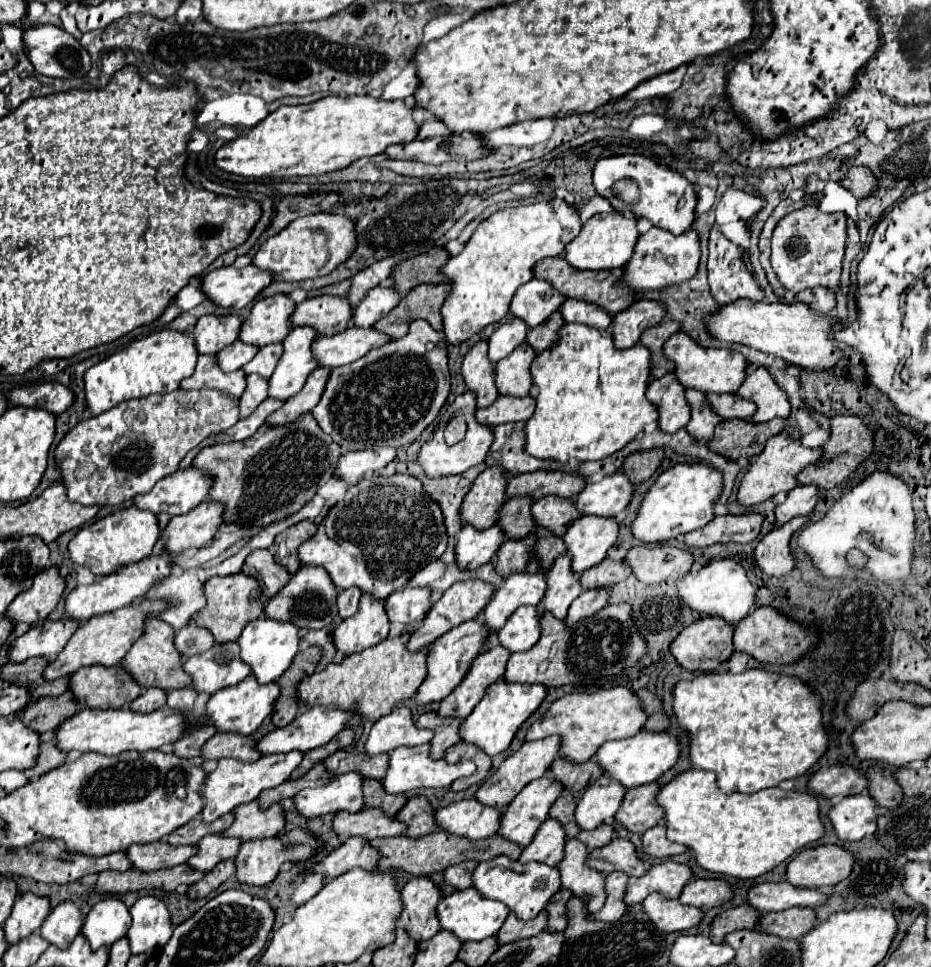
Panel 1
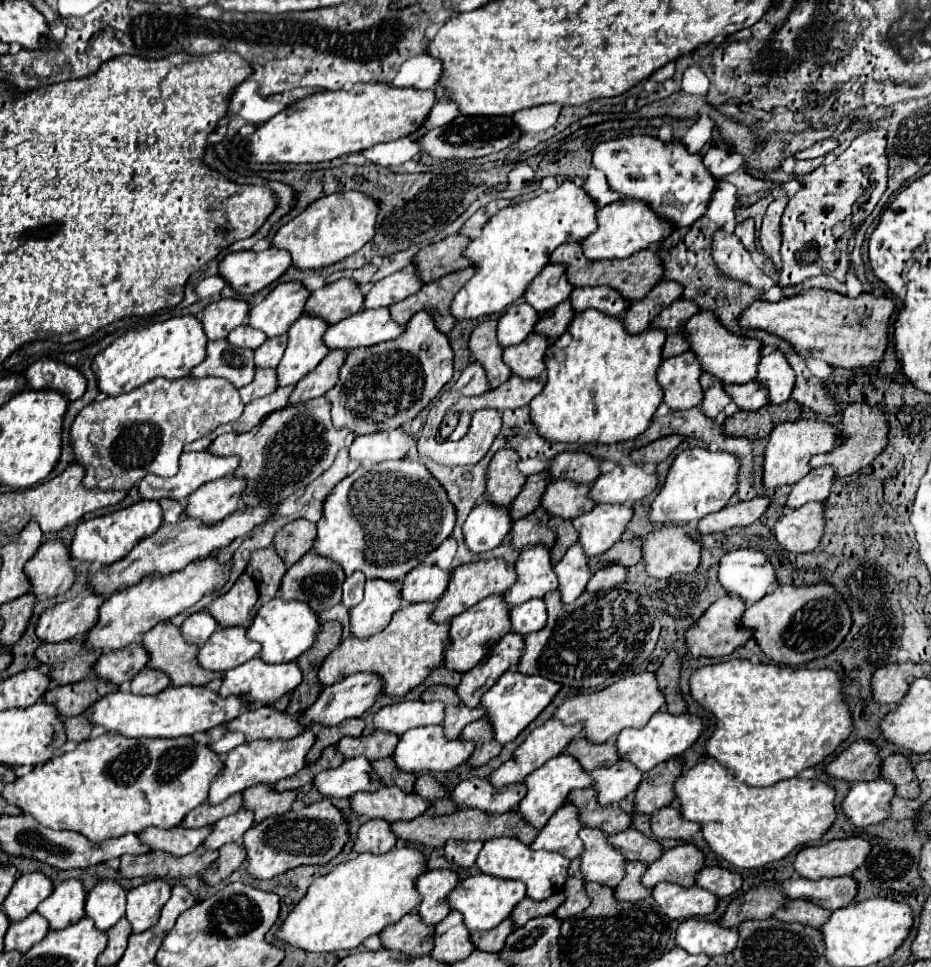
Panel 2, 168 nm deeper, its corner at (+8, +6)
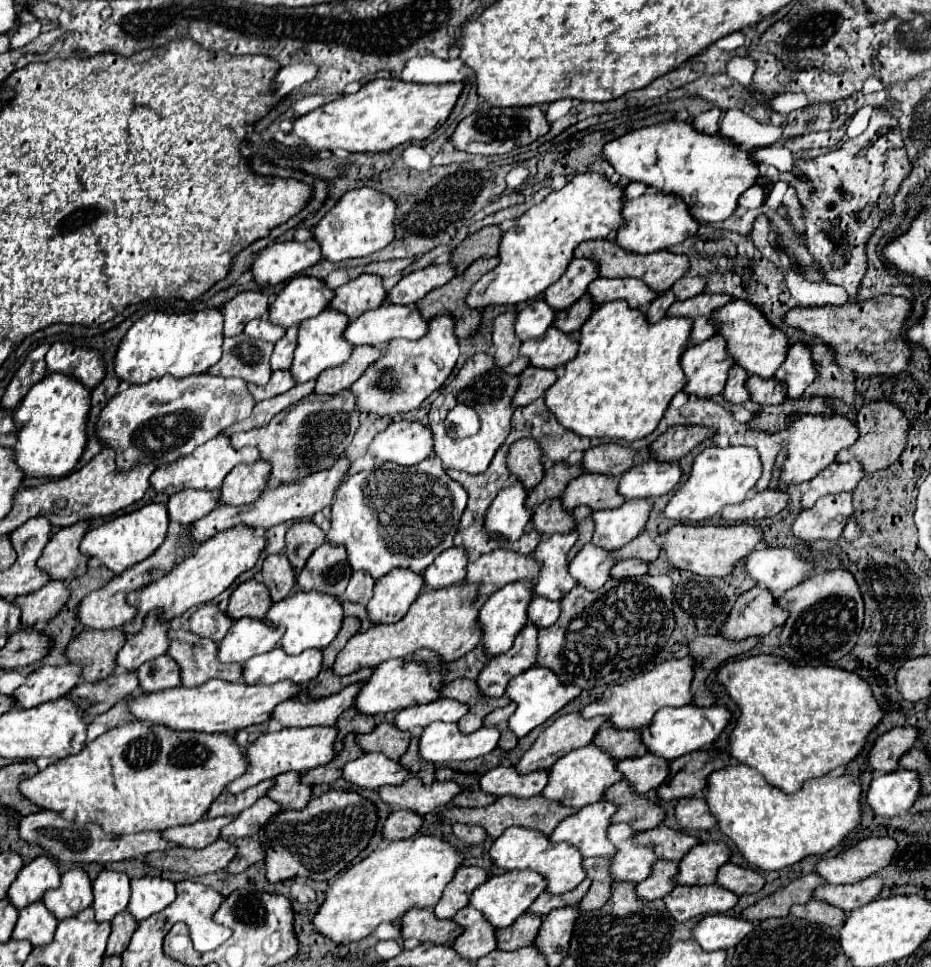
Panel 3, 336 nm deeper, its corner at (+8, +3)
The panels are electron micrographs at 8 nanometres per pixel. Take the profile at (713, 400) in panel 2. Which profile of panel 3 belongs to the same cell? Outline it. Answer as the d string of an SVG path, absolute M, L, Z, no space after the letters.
M734 366L728 374L728 382L724 386L724 398L732 404L742 404L750 398L750 392L746 392L746 380L748 380L748 374L742 366Z

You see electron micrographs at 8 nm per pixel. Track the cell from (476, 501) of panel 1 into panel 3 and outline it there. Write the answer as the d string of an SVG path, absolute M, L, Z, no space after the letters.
M522 438L512 444L508 454L510 472L522 480L524 488L534 488L544 478L544 456L538 440Z

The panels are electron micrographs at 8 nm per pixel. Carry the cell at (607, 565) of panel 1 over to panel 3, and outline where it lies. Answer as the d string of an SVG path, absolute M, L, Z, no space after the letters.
M642 532L636 540L622 546L622 560L624 558L642 558L646 562L654 562L660 554L660 544L656 544L646 532Z

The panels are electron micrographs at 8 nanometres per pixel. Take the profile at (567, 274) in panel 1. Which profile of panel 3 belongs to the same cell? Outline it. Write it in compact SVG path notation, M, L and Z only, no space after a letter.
M608 238L606 240L582 242L576 248L574 256L576 258L592 258L592 260L596 260L598 268L600 268L600 276L606 276L606 278L626 278L626 276L632 276L632 278L644 280L658 294L666 292L690 268L690 260L686 260L686 256L678 256L678 254L672 254L668 250L658 250L658 252L652 252L652 254L632 254L632 252L626 252L624 248L618 248L618 244L614 244L614 240L608 240Z

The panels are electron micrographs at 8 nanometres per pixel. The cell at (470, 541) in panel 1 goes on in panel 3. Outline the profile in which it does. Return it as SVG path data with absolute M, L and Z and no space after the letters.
M520 480L502 488L486 512L488 532L504 538L506 542L518 540L532 520L532 510L526 508L526 496L528 490Z

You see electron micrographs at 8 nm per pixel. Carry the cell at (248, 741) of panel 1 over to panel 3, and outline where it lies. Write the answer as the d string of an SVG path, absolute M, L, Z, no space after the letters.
M362 680L358 684L350 684L334 696L326 696L326 698L312 700L312 702L298 702L298 700L282 702L276 706L272 718L282 722L284 726L298 726L298 728L334 726L338 716L354 704L354 700L364 684L366 684L366 680Z

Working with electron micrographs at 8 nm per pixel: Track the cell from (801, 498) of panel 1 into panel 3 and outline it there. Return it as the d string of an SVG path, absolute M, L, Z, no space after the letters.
M834 462L826 470L822 470L814 480L810 480L810 490L802 496L802 508L812 508L820 496L838 494L838 492L852 492L858 482L864 478L862 464Z

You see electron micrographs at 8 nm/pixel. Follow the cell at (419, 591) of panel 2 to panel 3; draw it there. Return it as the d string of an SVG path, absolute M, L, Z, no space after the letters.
M462 546L448 548L422 574L424 582L426 582L424 588L438 590L438 588L446 588L450 584L462 584L466 580L466 564L468 564L466 548L462 548Z

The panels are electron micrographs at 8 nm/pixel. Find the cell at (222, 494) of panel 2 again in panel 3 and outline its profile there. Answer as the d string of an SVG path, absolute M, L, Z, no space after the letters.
M256 460L254 464L238 464L220 488L220 504L244 506L254 502L266 488L266 476L270 476L270 462Z

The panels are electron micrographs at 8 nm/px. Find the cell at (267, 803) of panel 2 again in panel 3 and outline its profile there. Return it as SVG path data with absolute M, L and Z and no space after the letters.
M286 772L276 778L276 786L268 792L268 796L282 804L284 810L302 810L310 802L312 786L306 786L298 780L302 772Z

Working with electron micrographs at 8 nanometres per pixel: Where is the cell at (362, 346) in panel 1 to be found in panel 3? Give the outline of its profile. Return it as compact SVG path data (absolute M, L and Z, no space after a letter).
M386 304L376 310L366 310L360 318L352 320L344 332L344 338L356 346L384 346L396 338L418 340L426 332L428 320L422 318L422 312L418 312L416 304Z

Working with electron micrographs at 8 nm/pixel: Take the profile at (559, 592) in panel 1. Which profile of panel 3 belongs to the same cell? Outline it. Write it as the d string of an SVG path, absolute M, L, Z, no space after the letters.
M588 542L572 560L570 574L578 580L580 586L588 590L598 590L610 578L610 570L616 564L616 558L610 558L610 552Z

